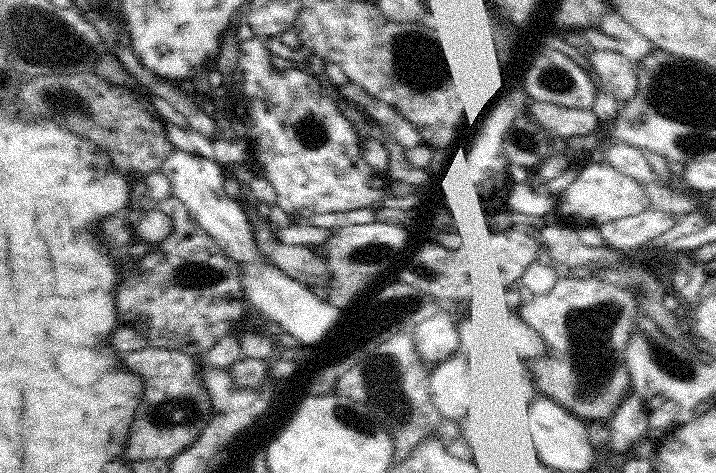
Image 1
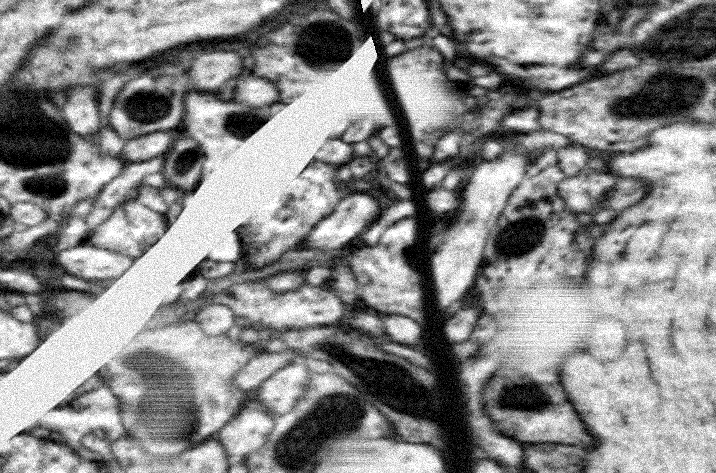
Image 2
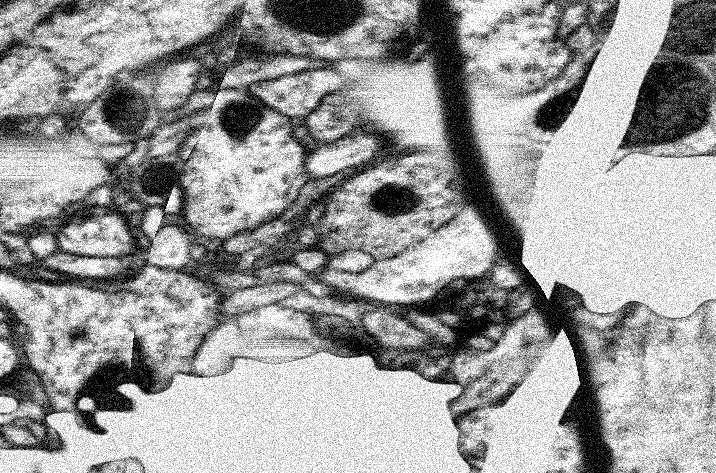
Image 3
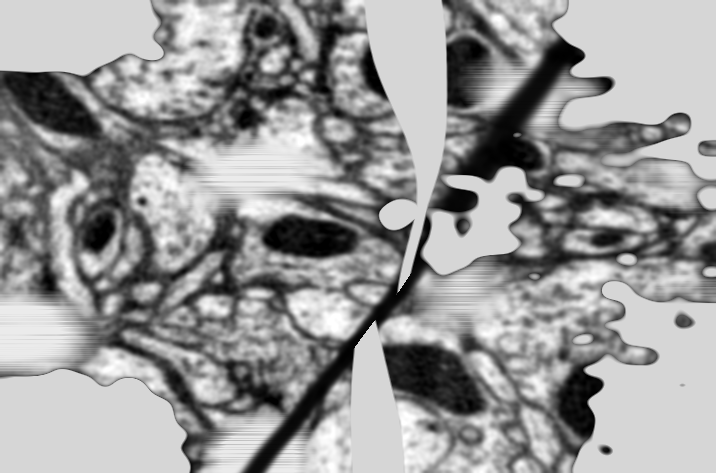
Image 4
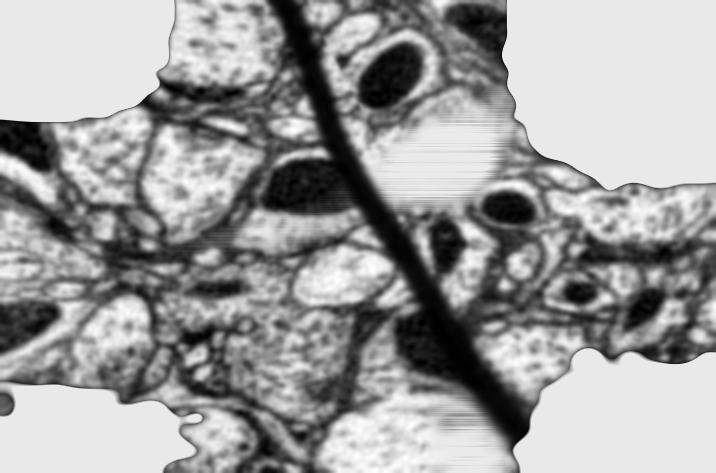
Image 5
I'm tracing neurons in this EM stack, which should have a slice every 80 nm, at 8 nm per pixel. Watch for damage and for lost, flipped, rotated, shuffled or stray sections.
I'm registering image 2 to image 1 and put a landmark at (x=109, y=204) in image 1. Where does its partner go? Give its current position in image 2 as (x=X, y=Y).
(x=621, y=172)

